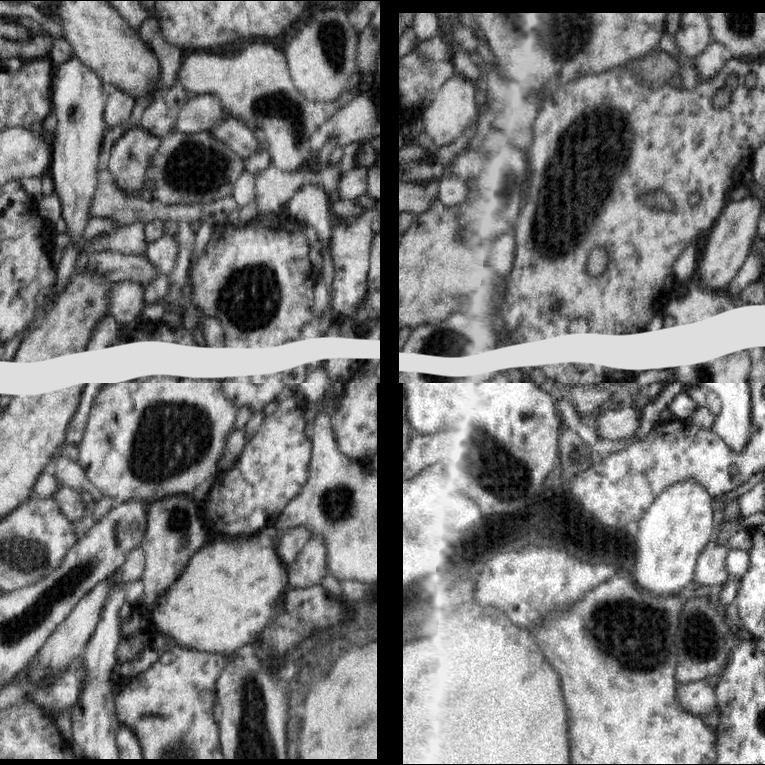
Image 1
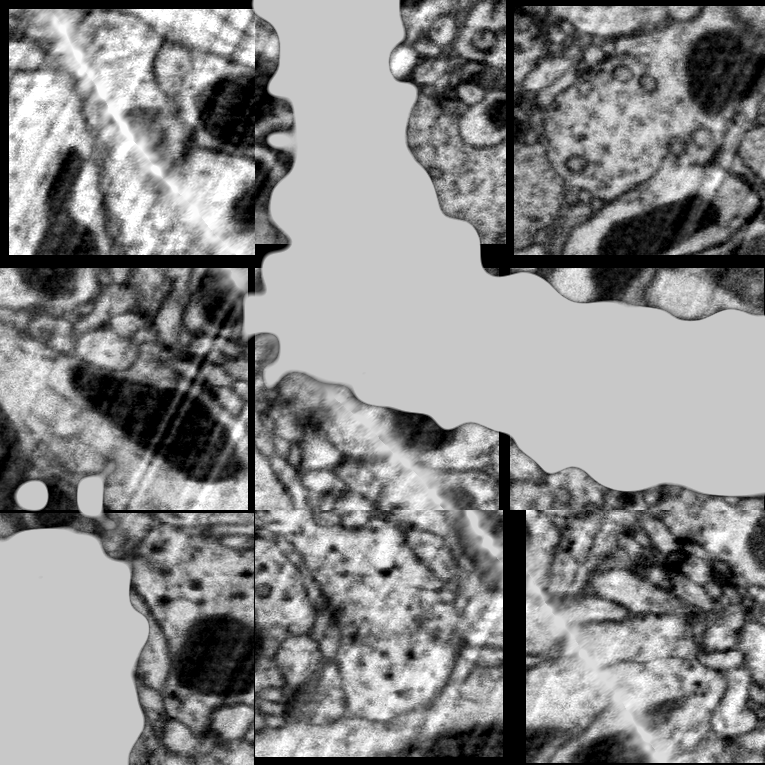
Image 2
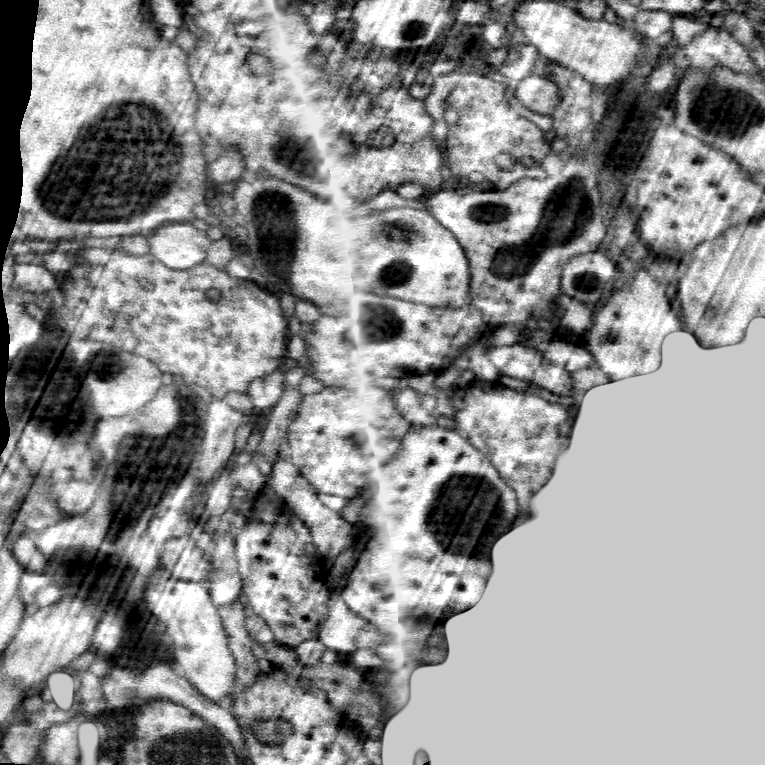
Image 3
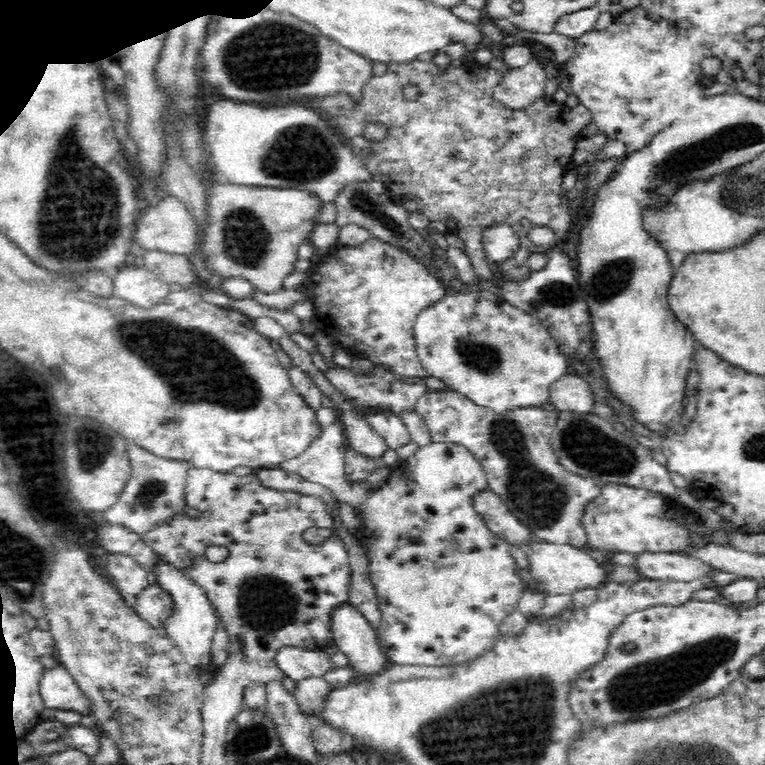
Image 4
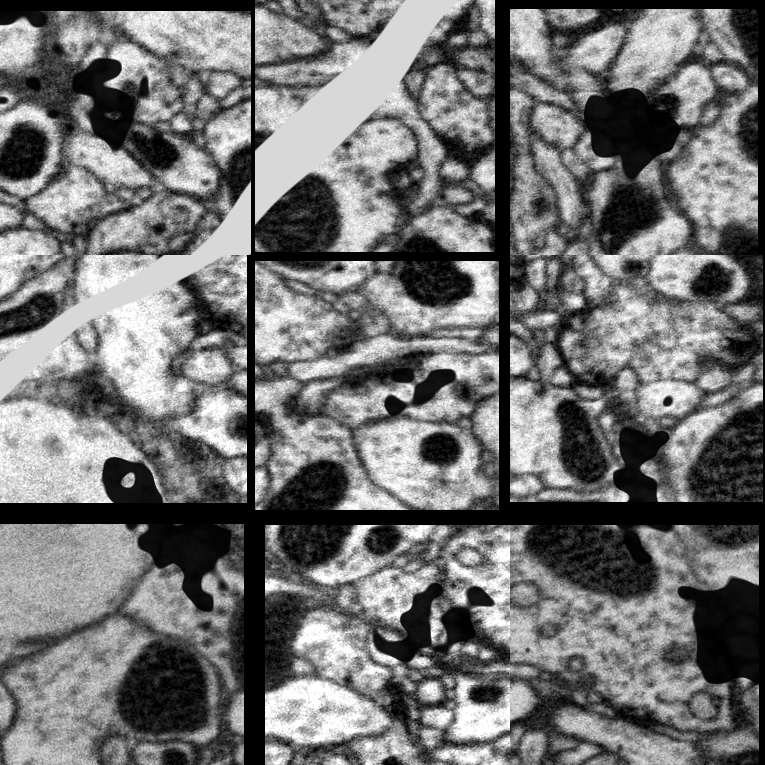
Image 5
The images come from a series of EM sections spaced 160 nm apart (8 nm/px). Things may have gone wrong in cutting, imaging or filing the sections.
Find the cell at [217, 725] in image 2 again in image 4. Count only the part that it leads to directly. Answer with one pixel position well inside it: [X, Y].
[299, 665]

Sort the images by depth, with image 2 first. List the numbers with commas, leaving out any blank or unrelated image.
2, 4, 3, 5, 1

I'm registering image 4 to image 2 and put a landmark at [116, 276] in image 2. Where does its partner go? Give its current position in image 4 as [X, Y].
[146, 210]

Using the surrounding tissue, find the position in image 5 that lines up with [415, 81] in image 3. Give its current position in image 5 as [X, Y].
[494, 640]

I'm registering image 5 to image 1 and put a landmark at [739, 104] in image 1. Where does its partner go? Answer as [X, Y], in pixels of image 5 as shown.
[693, 696]

